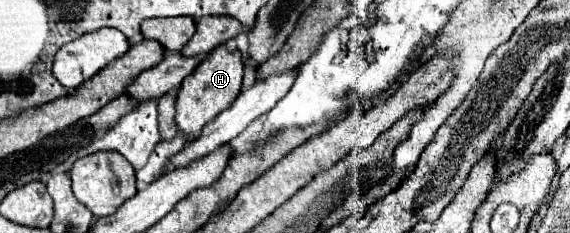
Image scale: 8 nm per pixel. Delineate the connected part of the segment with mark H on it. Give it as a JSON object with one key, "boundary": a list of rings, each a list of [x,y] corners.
{"boundary":[[[222,44],[214,48],[198,66],[198,70],[194,70],[194,74],[182,82],[176,98],[176,124],[188,140],[198,138],[198,134],[202,134],[202,128],[208,122],[212,122],[214,116],[218,116],[220,112],[228,110],[228,106],[234,104],[234,100],[242,92],[242,76],[244,76],[242,56],[238,52],[228,52],[226,46]]]}

